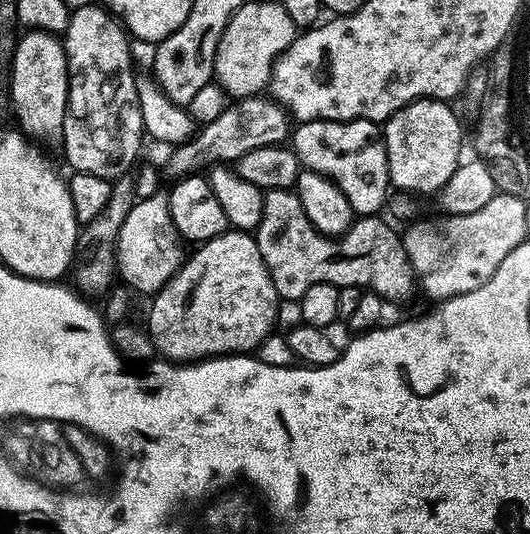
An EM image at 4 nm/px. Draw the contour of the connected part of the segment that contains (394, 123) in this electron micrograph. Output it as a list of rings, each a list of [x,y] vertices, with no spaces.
[[[415,99],[385,120],[386,156],[390,182],[395,188],[410,193],[438,193],[456,172],[463,158],[462,123],[450,107],[449,102],[440,99]]]

